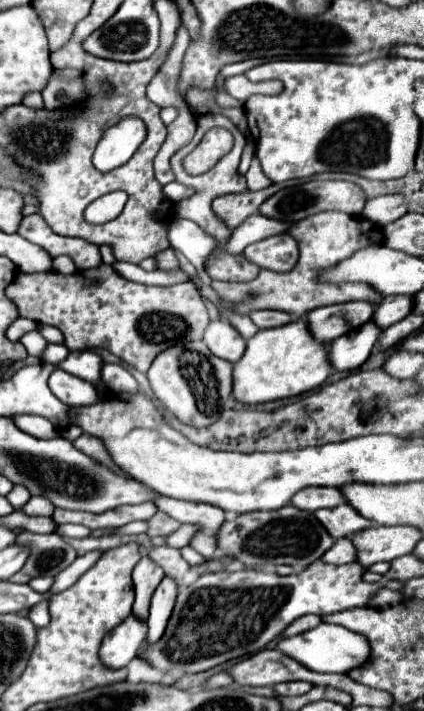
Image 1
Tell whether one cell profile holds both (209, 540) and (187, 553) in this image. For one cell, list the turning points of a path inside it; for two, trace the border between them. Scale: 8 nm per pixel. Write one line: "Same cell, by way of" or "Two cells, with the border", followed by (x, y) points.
Two cells, with the border (188, 546), (192, 547), (193, 550), (196, 550), (203, 556), (206, 556), (207, 558), (211, 559)

